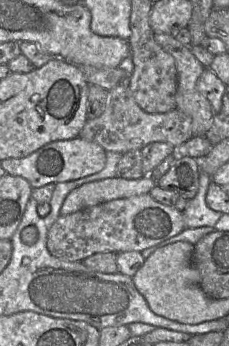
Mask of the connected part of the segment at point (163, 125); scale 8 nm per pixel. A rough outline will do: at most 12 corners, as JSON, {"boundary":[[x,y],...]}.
{"boundary":[[128,80],[109,90],[103,113],[78,137],[124,154],[192,137],[178,109],[147,113]]}

